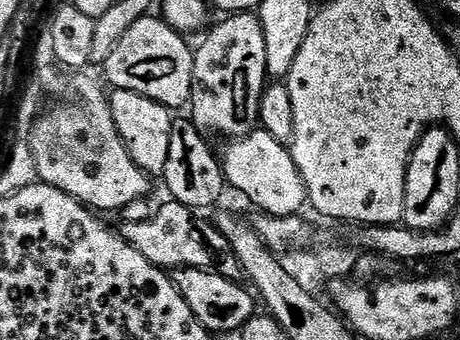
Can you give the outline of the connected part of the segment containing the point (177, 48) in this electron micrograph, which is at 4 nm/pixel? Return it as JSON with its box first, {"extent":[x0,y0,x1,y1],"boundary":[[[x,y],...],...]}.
{"extent":[105,17,193,109],"boundary":[[[146,17],[137,20],[116,43],[105,71],[110,85],[117,91],[141,93],[153,101],[172,109],[186,108],[193,89],[192,44],[187,44],[180,32],[174,31],[162,18]]]}

